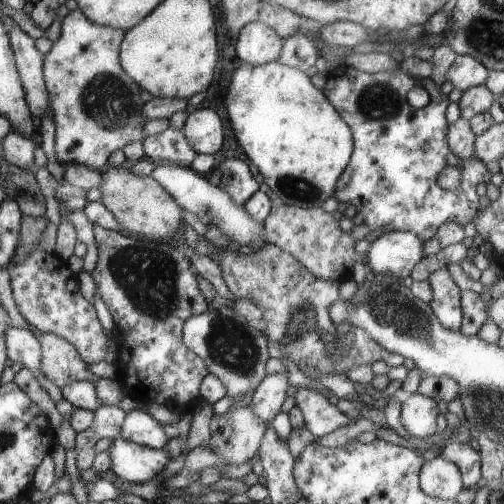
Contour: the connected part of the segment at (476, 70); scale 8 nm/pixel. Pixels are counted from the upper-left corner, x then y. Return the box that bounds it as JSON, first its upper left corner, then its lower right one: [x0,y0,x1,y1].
[446,55,490,93]

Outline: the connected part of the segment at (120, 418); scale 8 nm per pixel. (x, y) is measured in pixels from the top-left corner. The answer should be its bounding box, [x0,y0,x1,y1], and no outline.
[76,404,127,471]

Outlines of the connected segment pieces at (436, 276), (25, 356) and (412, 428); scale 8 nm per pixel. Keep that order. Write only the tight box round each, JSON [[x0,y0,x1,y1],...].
[[428,267,463,331],[7,327,43,374],[402,392,443,439]]

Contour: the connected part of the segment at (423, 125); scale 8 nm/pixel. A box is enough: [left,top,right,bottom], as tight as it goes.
[324,68,491,242]

